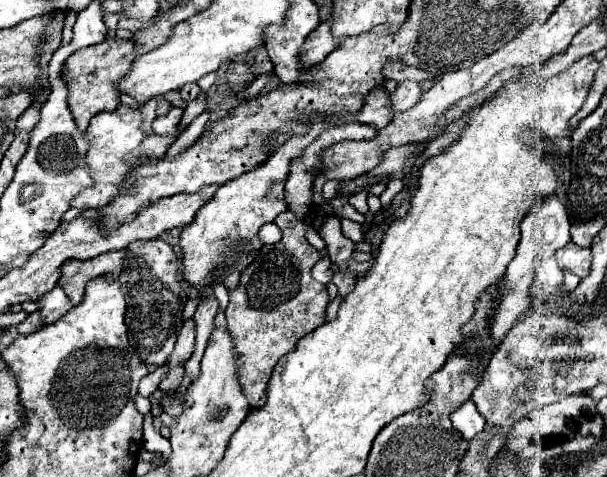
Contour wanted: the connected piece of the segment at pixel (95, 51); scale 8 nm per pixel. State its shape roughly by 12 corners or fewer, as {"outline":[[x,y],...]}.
{"outline":[[112,37],[66,59],[60,77],[80,131],[114,111],[136,45]]}

